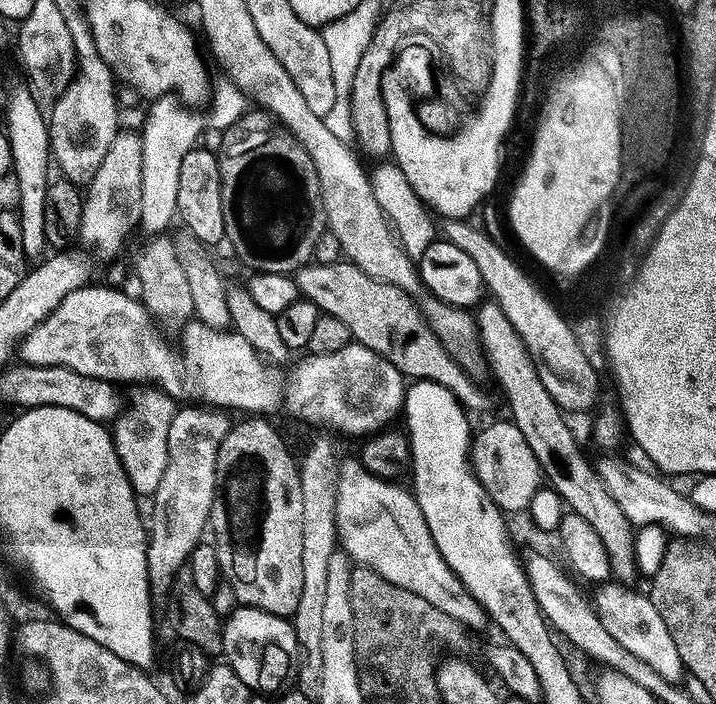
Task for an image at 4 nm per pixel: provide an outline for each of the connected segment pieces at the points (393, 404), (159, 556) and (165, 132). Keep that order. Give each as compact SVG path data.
M349 342L341 349L328 353L318 353L308 356L292 372L292 377L282 388L282 404L285 404L296 416L304 420L314 420L325 424L328 428L337 428L348 436L367 438L381 430L387 429L395 416L404 411L404 393L406 377L386 358L379 356L362 344Z
M190 404L188 408L179 407L170 422L166 474L154 493L154 500L161 504L160 512L164 515L164 532L156 532L153 536L151 533L146 540L151 599L167 601L177 573L189 561L195 546L203 541L214 502L218 450L232 425L229 416L225 409Z
M165 95L151 101L152 109L144 120L144 132L140 136L142 145L142 194L138 201L140 224L148 234L164 234L168 223L177 219L178 213L178 169L182 158L190 149L197 147L196 135L204 128L204 120L191 107L178 102L175 95Z

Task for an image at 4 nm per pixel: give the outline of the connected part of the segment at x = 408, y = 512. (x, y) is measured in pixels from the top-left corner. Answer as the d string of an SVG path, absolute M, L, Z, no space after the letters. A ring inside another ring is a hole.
M357 457L339 463L334 485L337 535L353 563L372 568L396 586L426 599L471 631L488 626L490 617L441 558L425 515L411 491L369 472Z

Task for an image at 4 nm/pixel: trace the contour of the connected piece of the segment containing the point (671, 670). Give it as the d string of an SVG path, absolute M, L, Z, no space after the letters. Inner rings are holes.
M604 582L597 587L600 589L594 595L594 607L602 626L610 630L610 638L614 638L614 642L626 646L630 654L635 654L653 670L658 670L666 682L680 684L686 676L686 669L678 654L678 646L674 646L674 638L670 638L670 630L666 630L666 622L662 622L662 614L654 610L651 599L645 593L643 596L628 586L624 582Z

